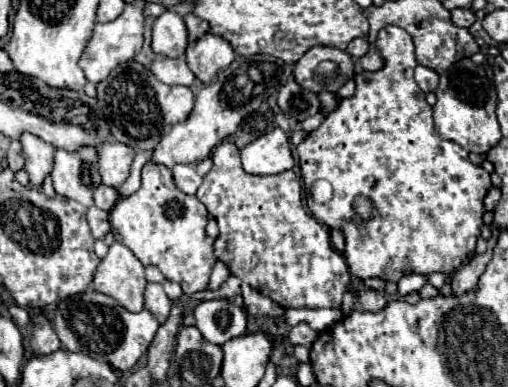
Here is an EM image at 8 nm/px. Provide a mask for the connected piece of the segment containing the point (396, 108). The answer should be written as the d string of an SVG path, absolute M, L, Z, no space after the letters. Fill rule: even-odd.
M389 25L379 31L375 45L385 65L375 73L355 75L355 95L341 99L339 107L325 117L321 127L309 133L297 147L305 187L311 189L317 179L327 179L333 185L333 199L329 203L321 205L309 199L307 205L319 223L343 231L347 241L343 255L353 277L399 281L405 273L429 275L443 271L451 275L475 253L475 241L485 213L483 197L491 187L491 179L483 167L469 161L469 153L461 145L437 135L431 105L413 79L417 61L411 35L401 27ZM357 197L373 201L373 213L367 225L363 219L355 217L353 203Z

